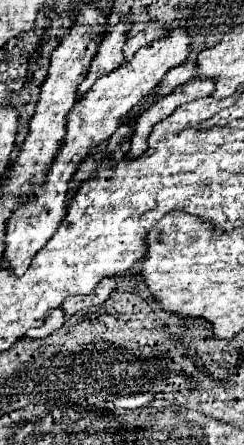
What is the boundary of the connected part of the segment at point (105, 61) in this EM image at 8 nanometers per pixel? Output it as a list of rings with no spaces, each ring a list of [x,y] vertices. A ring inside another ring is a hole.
[[[119,22],[113,28],[109,28],[107,36],[103,38],[103,42],[99,46],[99,52],[95,54],[95,58],[91,62],[89,74],[79,84],[79,90],[77,90],[79,98],[85,96],[85,92],[95,84],[95,80],[99,80],[101,76],[109,74],[111,70],[119,68],[125,62],[121,48],[123,48],[123,44],[127,40],[127,32],[129,32],[129,26],[125,26],[125,22]]]

